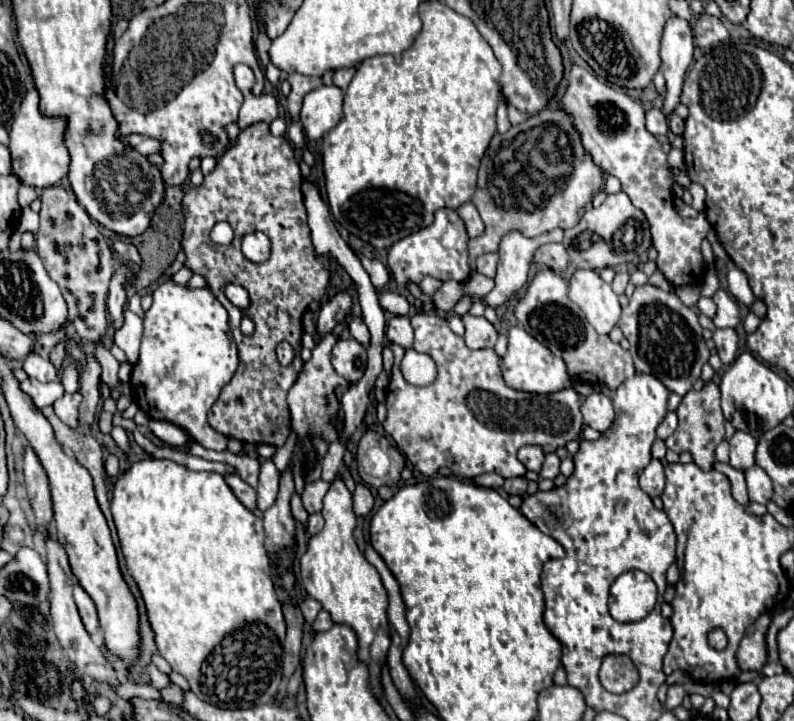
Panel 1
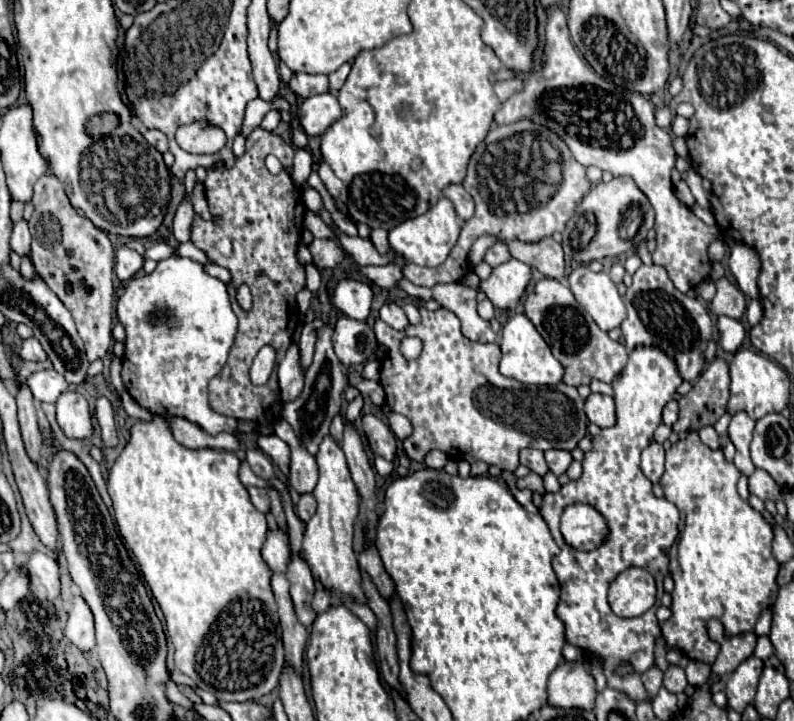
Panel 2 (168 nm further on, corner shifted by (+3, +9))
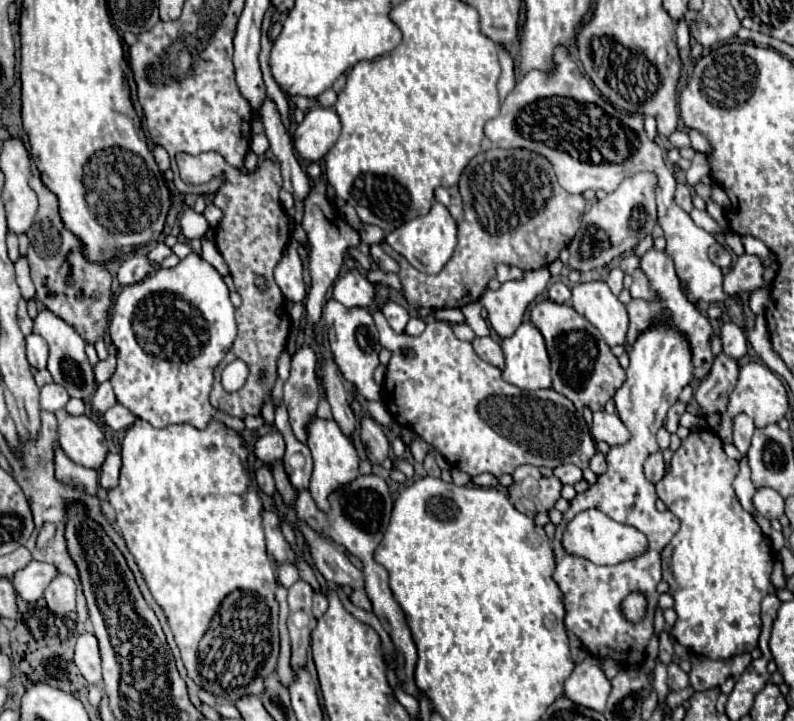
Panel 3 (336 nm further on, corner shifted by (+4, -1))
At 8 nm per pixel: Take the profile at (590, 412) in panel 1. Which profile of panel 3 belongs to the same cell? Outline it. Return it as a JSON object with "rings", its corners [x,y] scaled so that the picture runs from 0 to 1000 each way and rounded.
{"rings":[[[751,570],[743,598],[751,612],[763,612],[766,617],[781,617],[793,609],[791,595],[786,592],[786,587],[781,584],[781,578],[776,573]]]}

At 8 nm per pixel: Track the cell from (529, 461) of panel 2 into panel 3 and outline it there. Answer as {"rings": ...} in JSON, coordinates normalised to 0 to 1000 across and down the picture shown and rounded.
{"rings":[[[655,645],[645,662],[647,670],[640,675],[642,695],[652,709],[662,714],[688,712],[705,689],[708,670],[690,648]]]}

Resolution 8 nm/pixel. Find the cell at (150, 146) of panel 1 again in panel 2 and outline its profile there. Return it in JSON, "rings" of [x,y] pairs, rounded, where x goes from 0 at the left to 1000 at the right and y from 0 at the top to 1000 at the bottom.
{"rings":[[[185,179],[185,182],[180,184],[180,190],[183,190],[193,204],[198,204],[198,209],[203,209],[203,212],[210,209],[210,190],[208,190],[208,184],[203,184],[203,182],[198,182],[198,179]]]}

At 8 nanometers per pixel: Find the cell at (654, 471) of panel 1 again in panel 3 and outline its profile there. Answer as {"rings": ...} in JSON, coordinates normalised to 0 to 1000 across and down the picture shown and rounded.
{"rings":[[[834,626],[821,628],[811,642],[811,659],[819,670],[829,670],[839,659],[839,642],[834,637]]]}

